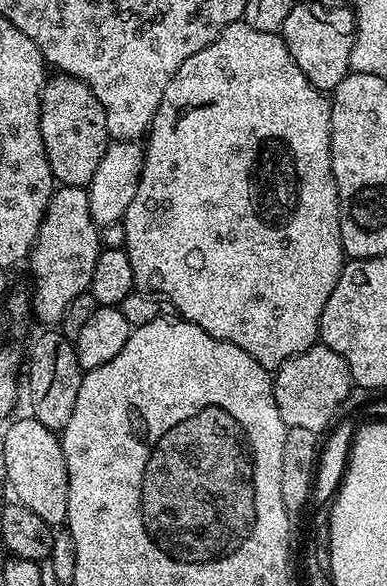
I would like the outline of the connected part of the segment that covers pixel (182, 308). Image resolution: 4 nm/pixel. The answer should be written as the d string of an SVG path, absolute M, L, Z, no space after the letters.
M242 20L235 22L220 33L218 40L206 44L206 48L202 48L202 52L194 52L194 56L190 56L190 60L186 60L186 64L182 64L182 68L178 68L178 72L174 72L170 84L166 84L166 92L162 92L162 104L158 104L158 112L152 117L152 125L146 135L144 167L138 184L138 192L134 192L134 200L127 212L124 213L122 221L126 228L124 249L128 251L130 256L130 268L134 268L134 280L137 287L167 298L173 311L183 321L193 322L195 326L202 328L210 336L214 336L218 340L226 340L230 344L242 348L242 352L254 356L254 360L258 360L258 364L262 364L262 368L266 368L270 372L275 372L286 360L290 360L317 345L320 336L322 308L326 308L326 300L330 300L330 292L334 292L334 284L338 284L338 276L346 261L342 236L340 235L338 188L332 171L332 104L329 95L323 90L314 88L314 84L310 84L310 80L306 80L306 72L302 72L302 68L298 68L298 64L294 64L294 56L290 56L290 48L286 48L284 39L279 33L258 32L258 28L250 28L250 24L246 24Z

